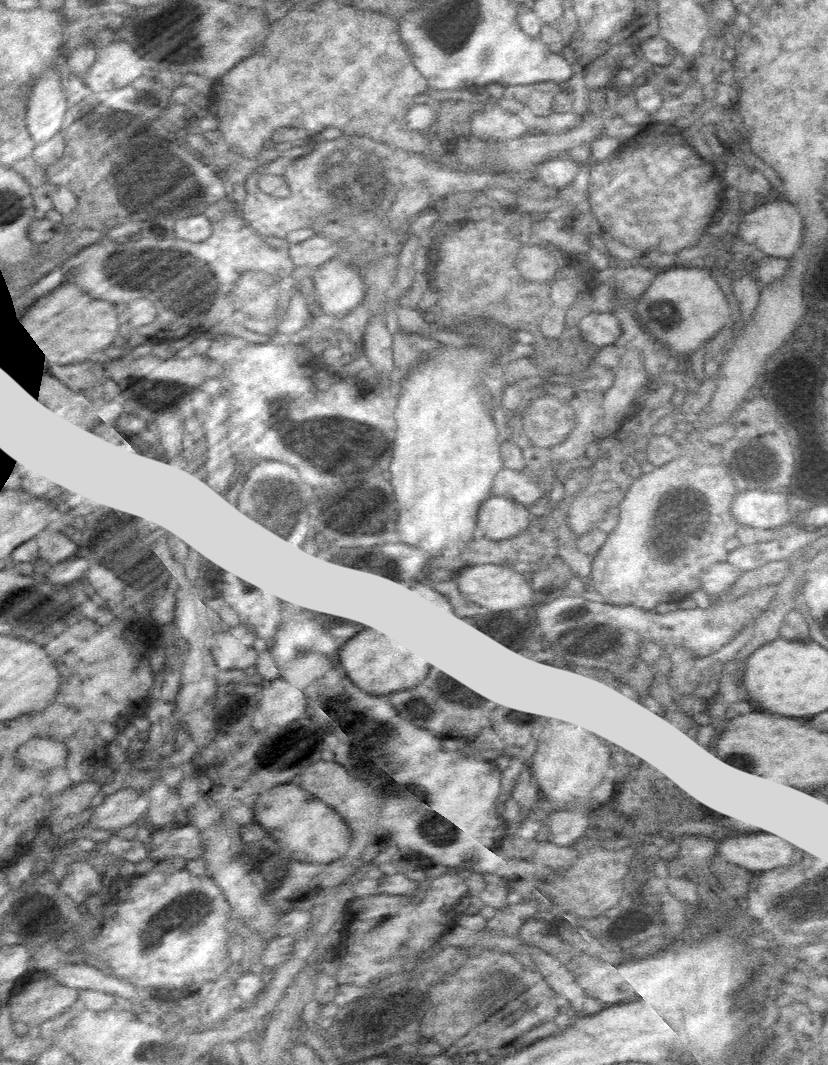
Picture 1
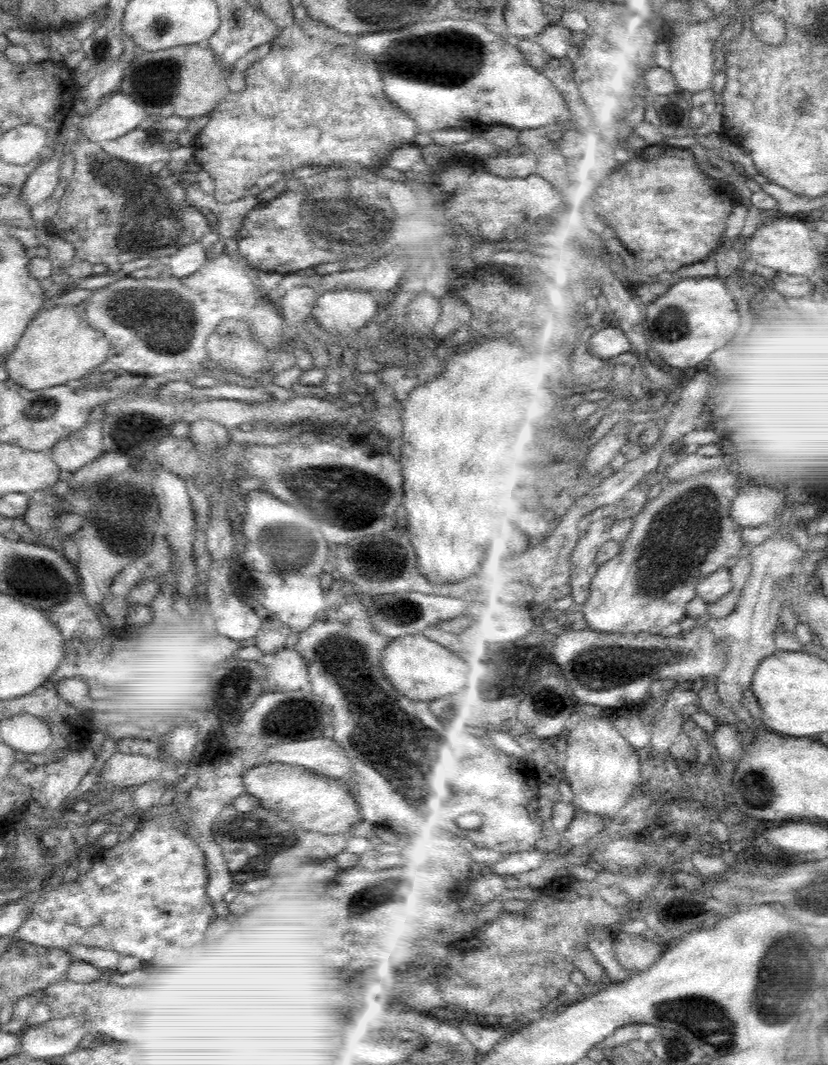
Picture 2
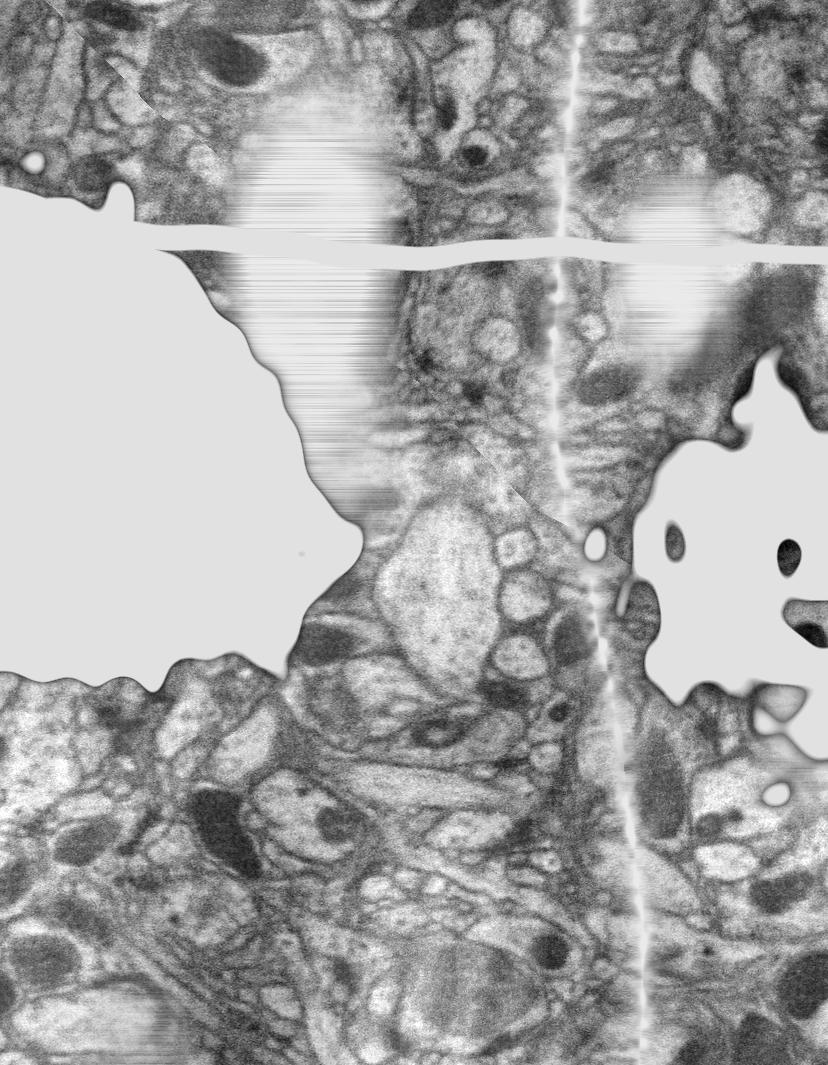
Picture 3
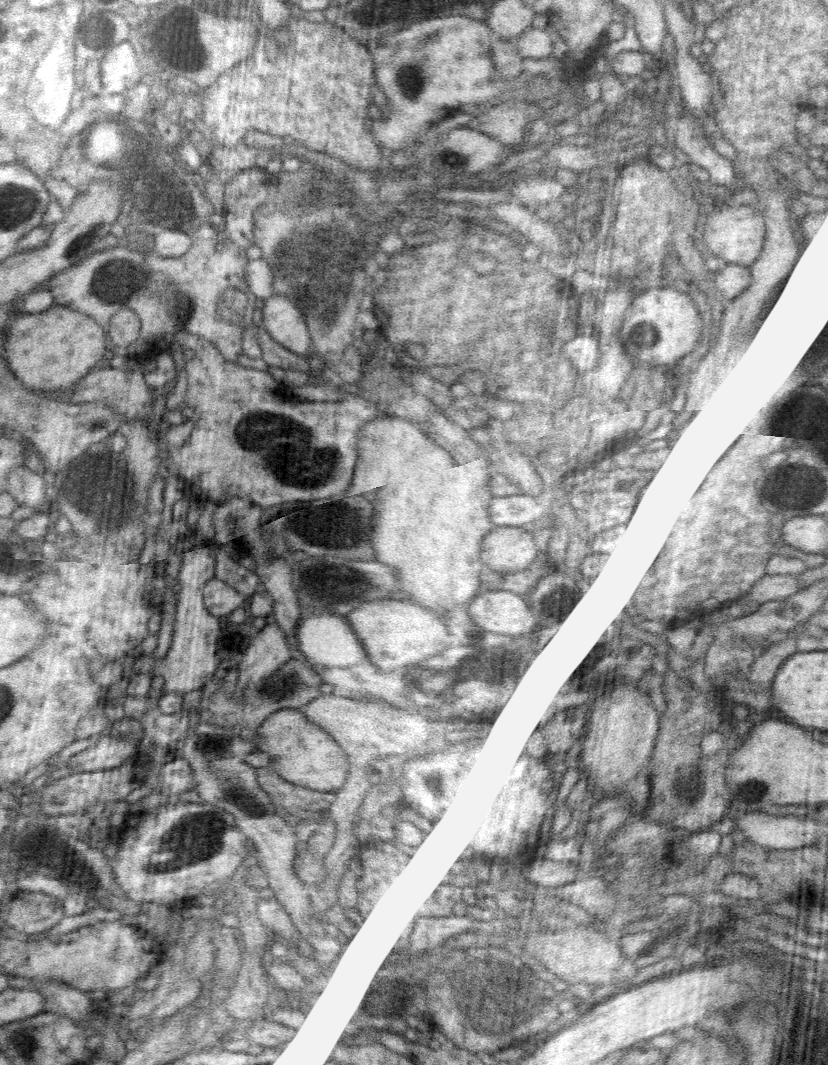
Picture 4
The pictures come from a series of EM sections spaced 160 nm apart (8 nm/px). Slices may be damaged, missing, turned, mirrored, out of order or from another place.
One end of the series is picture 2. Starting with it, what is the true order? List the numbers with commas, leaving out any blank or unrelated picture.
2, 1, 4, 3

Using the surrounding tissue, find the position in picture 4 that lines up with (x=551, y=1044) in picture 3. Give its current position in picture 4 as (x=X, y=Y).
(x=563, y=1047)

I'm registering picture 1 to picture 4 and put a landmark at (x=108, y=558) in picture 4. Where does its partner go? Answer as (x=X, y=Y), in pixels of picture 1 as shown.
(x=133, y=601)

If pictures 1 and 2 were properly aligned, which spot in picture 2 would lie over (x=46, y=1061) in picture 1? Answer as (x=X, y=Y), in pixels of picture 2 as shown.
(x=30, y=1028)

